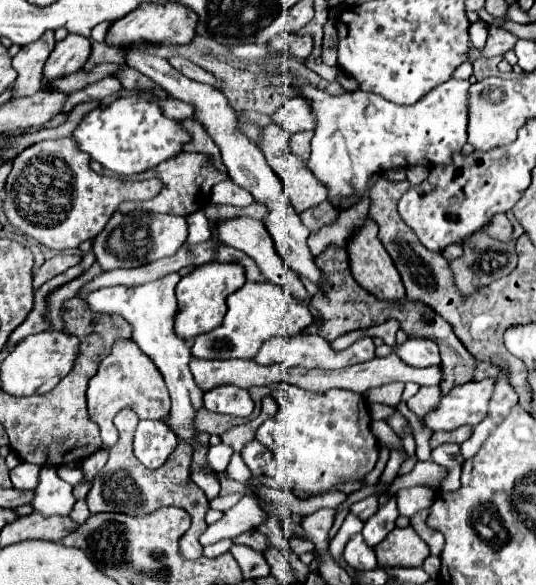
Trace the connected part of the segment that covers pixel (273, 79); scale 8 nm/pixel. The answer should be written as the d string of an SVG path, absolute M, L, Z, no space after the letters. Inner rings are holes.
M261 74L263 84L297 84L305 86L305 98L311 100L313 104L313 114L317 120L315 126L315 136L311 140L311 158L309 158L309 170L315 174L317 180L321 180L329 188L329 202L337 206L337 198L341 196L353 196L361 194L367 186L367 180L371 174L383 174L389 168L401 166L425 166L425 168L435 168L435 166L449 166L453 162L453 156L461 152L463 144L467 142L467 90L469 90L469 80L447 80L441 86L433 88L427 92L417 104L413 106L401 106L393 104L379 94L371 92L345 92L341 96L329 96L327 92L321 92L313 86L307 86L303 80L295 80L293 76L277 76L277 74Z

